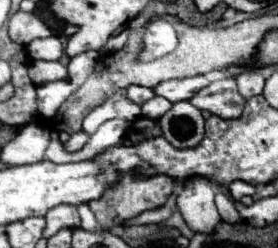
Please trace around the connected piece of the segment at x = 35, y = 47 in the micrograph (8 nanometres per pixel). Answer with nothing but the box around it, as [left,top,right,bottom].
[26,36,64,62]

